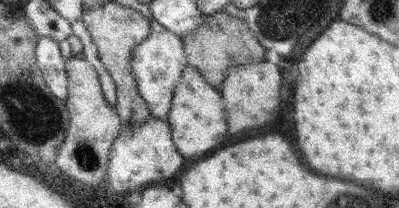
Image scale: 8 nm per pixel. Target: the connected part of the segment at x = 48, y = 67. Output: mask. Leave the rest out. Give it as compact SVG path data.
M41 37L36 48L37 64L41 67L45 81L52 94L63 101L68 101L68 70L66 60L61 54L59 41L51 37Z

